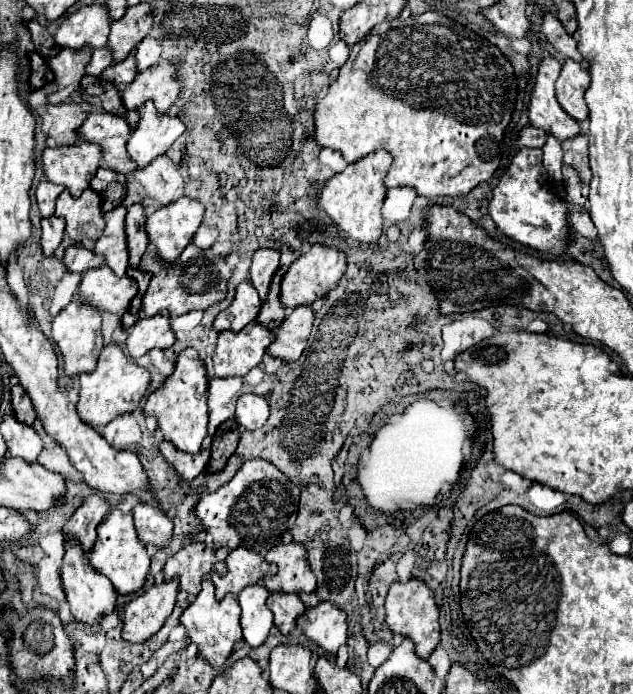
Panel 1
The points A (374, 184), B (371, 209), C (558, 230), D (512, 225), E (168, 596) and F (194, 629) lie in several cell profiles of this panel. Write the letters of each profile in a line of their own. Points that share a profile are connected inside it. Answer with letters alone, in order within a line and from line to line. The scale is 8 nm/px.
A B
C D
E
F

